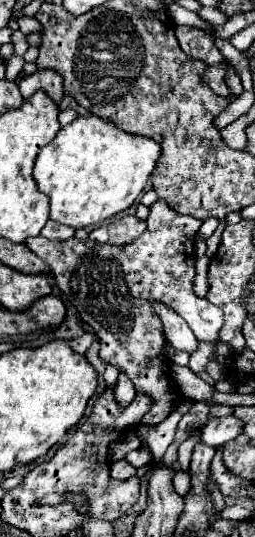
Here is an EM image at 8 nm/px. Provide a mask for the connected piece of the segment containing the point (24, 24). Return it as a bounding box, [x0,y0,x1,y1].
[17,16,42,34]

